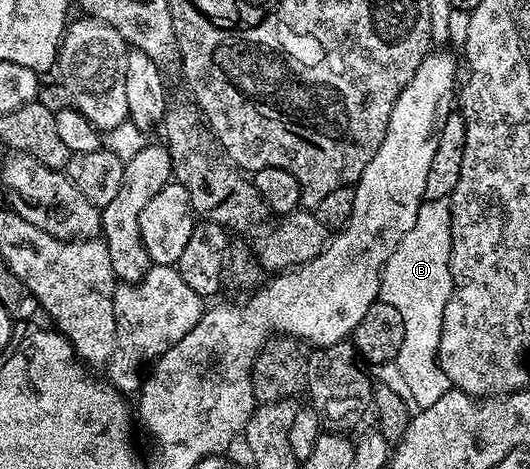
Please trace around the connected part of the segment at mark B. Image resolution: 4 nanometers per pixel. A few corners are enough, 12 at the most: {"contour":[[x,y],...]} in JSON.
{"contour":[[424,200],[379,281],[401,320],[427,326],[427,402],[452,389],[439,363],[451,299],[451,200]]}

